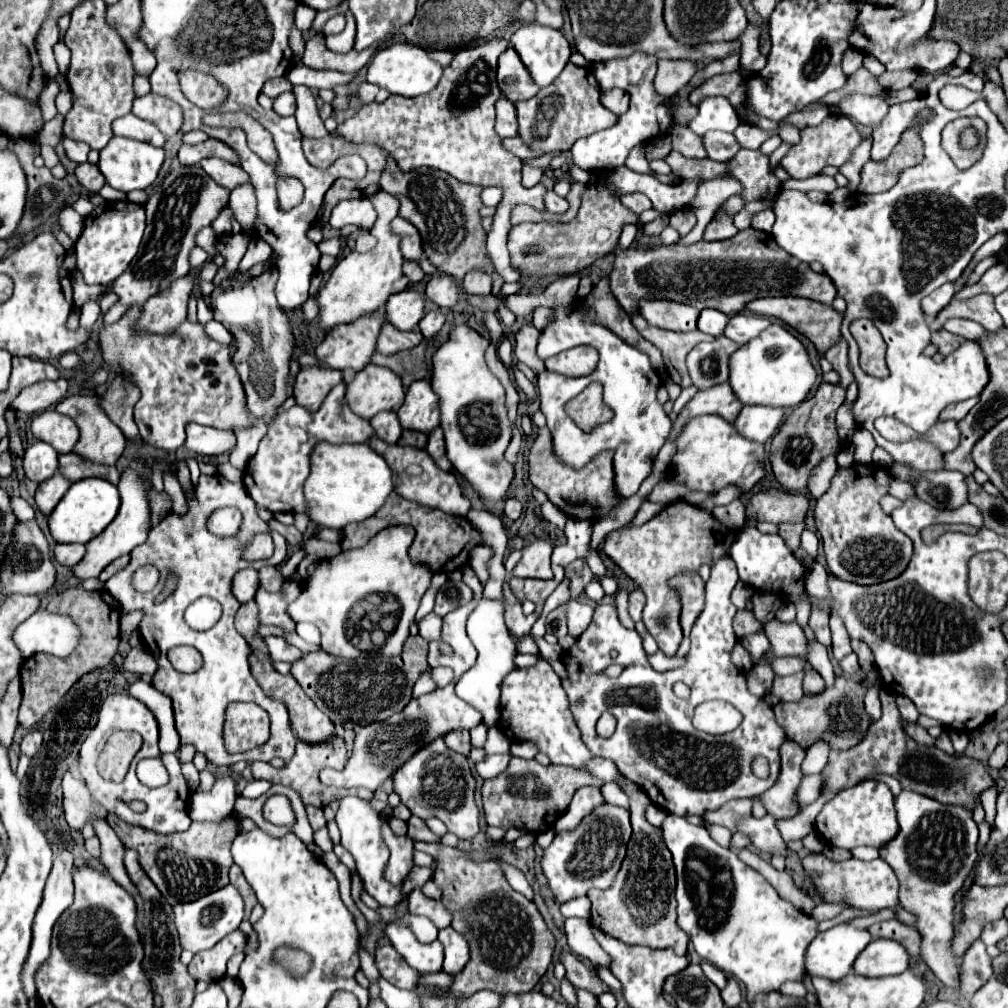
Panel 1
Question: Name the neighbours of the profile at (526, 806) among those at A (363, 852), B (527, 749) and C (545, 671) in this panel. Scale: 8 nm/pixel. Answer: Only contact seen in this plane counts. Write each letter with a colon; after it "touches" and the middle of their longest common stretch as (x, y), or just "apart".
A: apart
B: touches (522, 757)
C: touches (567, 765)

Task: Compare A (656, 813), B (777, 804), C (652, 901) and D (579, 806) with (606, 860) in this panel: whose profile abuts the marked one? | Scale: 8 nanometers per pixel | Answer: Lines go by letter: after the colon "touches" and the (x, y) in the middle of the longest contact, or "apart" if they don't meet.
A: apart
B: apart
C: touches (621, 861)
D: touches (577, 825)

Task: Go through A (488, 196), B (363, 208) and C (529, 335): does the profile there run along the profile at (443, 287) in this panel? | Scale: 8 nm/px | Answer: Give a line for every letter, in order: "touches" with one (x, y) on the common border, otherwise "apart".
A: apart
B: apart
C: apart

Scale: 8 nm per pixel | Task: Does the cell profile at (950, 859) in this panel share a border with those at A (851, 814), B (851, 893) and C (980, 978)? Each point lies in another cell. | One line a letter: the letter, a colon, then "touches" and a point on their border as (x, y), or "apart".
A: touches (897, 822)
B: touches (895, 876)
C: touches (959, 975)

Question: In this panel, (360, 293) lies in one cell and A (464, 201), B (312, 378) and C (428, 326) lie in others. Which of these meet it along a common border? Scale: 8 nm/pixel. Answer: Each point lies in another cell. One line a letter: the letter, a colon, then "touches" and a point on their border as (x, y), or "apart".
A: touches (396, 199)
B: apart
C: apart

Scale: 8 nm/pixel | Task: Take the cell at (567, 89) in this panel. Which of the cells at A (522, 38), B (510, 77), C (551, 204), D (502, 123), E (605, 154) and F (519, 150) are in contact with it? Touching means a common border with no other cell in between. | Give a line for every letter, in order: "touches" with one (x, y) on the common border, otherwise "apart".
A: touches (555, 77)
B: touches (529, 97)
C: apart
D: touches (516, 119)
E: touches (594, 132)
F: touches (527, 145)

